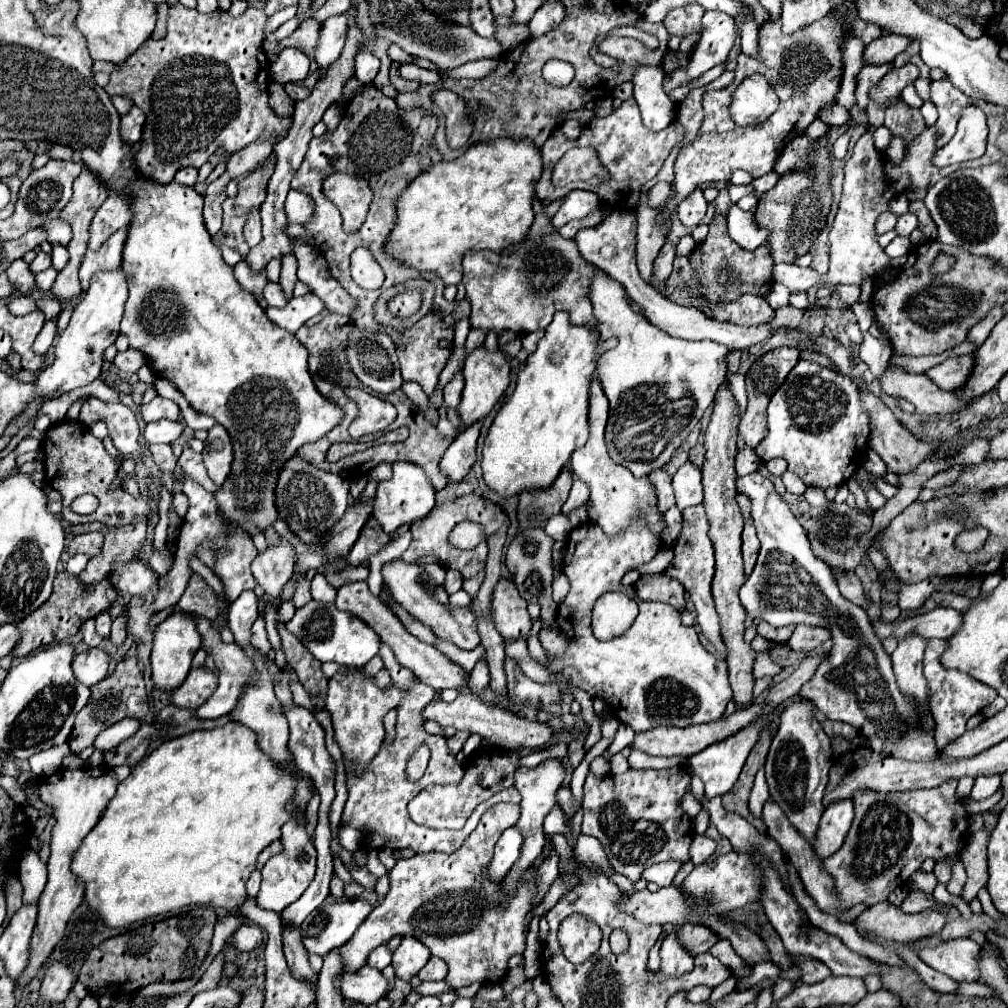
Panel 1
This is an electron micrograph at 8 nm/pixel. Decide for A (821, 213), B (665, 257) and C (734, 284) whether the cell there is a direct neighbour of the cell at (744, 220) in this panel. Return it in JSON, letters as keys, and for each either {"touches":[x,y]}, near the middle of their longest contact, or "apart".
{"A":{"touches":[761,227]},"B":"apart","C":{"touches":[737,242]}}

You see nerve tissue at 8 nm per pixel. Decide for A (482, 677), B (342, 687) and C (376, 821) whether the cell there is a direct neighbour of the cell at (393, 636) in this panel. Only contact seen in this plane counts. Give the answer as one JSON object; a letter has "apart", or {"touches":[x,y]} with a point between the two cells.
{"A":{"touches":[469,683]},"B":"apart","C":{"touches":[397,658]}}

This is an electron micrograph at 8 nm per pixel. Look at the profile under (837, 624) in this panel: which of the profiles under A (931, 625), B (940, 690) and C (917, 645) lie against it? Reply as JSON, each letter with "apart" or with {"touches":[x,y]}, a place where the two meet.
{"A":{"touches":[875,632]},"B":{"touches":[931,714]},"C":{"touches":[900,686]}}

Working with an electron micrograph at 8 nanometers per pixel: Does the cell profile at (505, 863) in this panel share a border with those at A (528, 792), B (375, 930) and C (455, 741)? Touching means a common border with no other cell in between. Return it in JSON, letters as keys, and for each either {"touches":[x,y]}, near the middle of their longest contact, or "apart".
{"A":{"touches":[518,854]},"B":{"touches":[492,855]},"C":"apart"}

